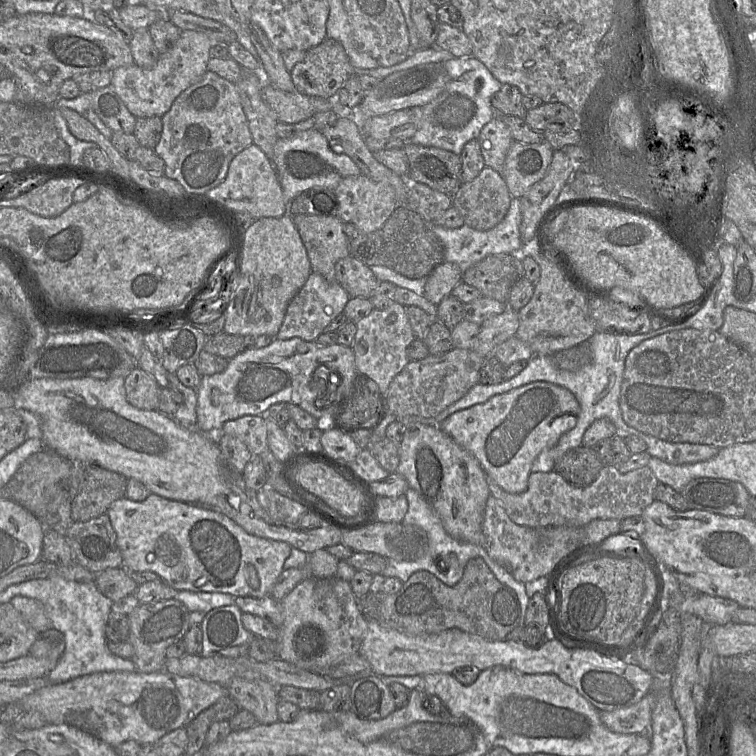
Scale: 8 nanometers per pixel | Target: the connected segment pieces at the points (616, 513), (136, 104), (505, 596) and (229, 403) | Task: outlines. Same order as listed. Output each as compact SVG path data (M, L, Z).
M603 465L598 477L589 486L576 487L567 482L557 472L531 472L528 478L528 488L519 494L504 491L490 476L486 474L490 493L502 503L509 518L516 524L531 528L546 527L583 527L596 519L618 519L641 516L644 509L654 500L654 490L659 484L650 467L644 466L626 473L621 473L613 465Z
M181 31L179 39L167 52L160 54L157 64L151 69L136 64L122 66L112 72L111 84L128 110L136 118L162 117L175 99L187 88L194 85L207 72L210 49L213 41L198 31Z
M481 557L467 562L461 580L454 587L447 586L434 574L420 570L413 573L397 593L368 592L357 599L366 619L410 635L436 634L457 628L488 640L501 641L514 628L525 625L516 592L500 582Z
M275 338L266 347L245 349L228 361L228 365L223 372L202 376L197 390L196 429L213 436L221 430L227 421L235 420L245 415L262 415L265 417L266 410L276 403L295 404L316 418L320 424L325 425L326 429L333 429L334 425L339 422L340 411L331 416L323 416L323 413L315 406L315 401L323 400L324 403L332 393L330 392L332 378L338 382L340 372L345 371L348 371L347 387L349 387L349 381L352 381L353 396L362 378L357 376L355 357L350 347L339 344L319 346L314 341L307 342L300 338L287 340Z

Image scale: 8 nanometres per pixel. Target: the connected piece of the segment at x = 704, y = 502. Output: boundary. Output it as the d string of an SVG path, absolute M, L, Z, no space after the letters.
M696 478L681 491L690 509L703 510L728 517L746 517L751 498L737 481L723 478Z

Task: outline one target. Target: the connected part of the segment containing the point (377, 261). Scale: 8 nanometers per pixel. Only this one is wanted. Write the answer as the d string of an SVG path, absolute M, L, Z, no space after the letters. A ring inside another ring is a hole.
M400 205L392 212L383 226L371 233L358 230L351 223L343 222L348 240L349 256L366 266L385 266L408 279L428 277L444 261L444 245L429 228L429 224L407 205Z

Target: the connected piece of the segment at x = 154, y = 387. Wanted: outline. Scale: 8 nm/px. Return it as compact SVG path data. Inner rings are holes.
M135 367L125 377L127 401L141 410L157 410L161 387L157 381L139 367Z

